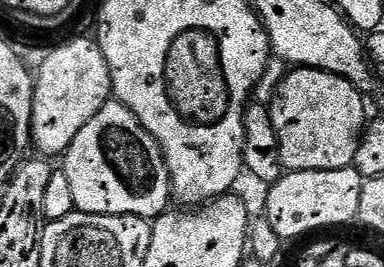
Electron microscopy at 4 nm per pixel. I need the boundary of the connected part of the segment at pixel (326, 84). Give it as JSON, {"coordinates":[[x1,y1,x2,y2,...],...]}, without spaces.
{"coordinates":[[296,67,285,74,270,104,280,156,288,171,333,171,355,164,360,140,366,130,365,96,348,79,313,67]]}

